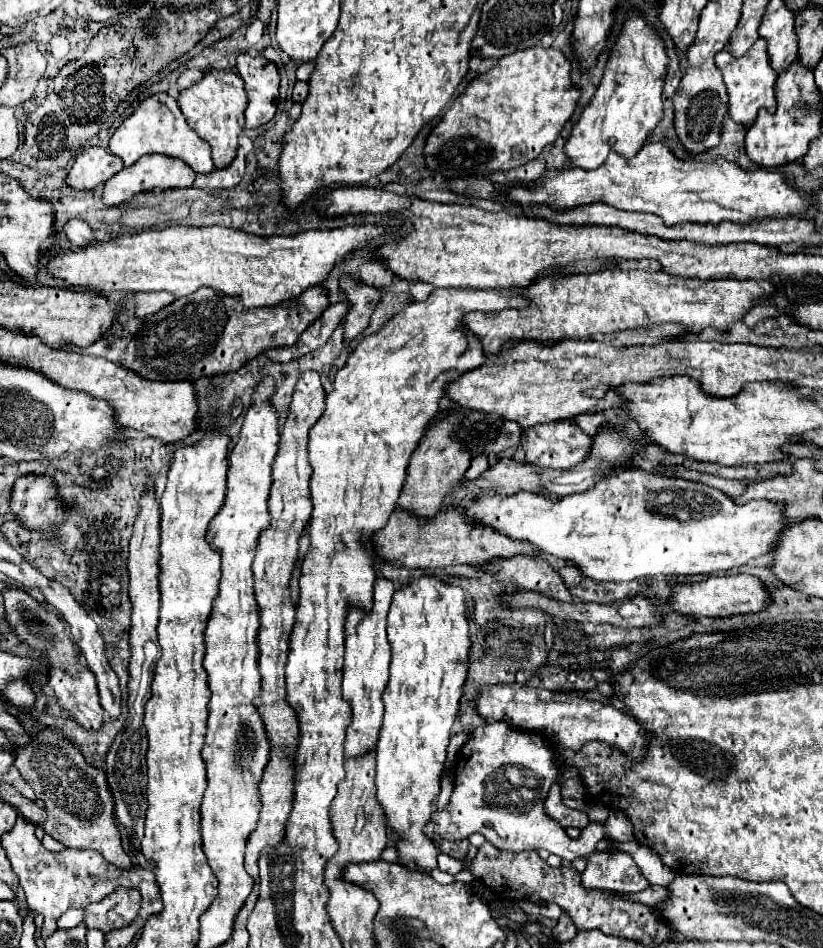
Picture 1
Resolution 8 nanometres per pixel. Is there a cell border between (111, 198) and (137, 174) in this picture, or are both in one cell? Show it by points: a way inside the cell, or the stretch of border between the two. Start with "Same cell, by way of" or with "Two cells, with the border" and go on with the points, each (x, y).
Same cell, by way of (120, 184)

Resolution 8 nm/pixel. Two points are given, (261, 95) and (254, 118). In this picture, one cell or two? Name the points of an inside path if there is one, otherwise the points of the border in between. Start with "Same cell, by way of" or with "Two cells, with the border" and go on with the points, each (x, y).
Same cell, by way of (256, 107)

